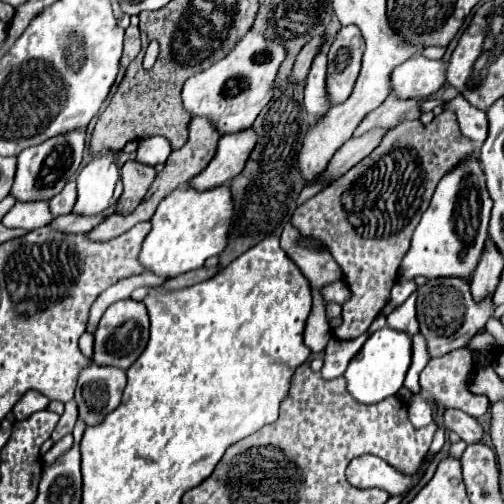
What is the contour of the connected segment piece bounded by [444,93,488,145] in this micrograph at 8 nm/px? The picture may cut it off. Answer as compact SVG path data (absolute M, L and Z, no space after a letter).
M460 93L444 103L444 109L450 109L456 113L458 123L460 123L460 131L464 137L476 141L478 145L486 139L488 133L488 119L486 113L482 109L472 107Z

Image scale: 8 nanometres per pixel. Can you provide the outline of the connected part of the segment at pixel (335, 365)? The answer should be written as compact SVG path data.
M368 332L360 335L354 341L340 341L332 337L324 349L324 365L322 365L322 377L324 379L334 379L340 377L342 371L348 367L348 361L358 353L358 349L364 345L368 339Z

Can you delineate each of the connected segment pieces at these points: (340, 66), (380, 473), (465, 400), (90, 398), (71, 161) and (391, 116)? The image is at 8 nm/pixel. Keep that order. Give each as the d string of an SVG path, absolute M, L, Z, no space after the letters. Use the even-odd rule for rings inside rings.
M340 27L330 51L328 51L328 75L326 75L326 93L330 105L338 105L348 99L356 77L360 73L364 53L364 39L358 27Z
M362 455L362 457L356 457L350 461L350 465L346 469L346 477L354 487L360 487L360 489L378 487L378 489L390 493L392 497L406 495L412 487L418 485L418 481L424 475L424 469L428 469L432 459L434 459L434 455L426 455L426 459L422 459L420 467L416 469L416 473L404 475L404 473L400 473L400 469L388 465L380 457Z
M460 347L456 351L450 351L450 355L442 355L436 359L430 359L428 365L422 369L420 373L420 387L422 391L426 391L430 397L436 399L438 405L446 405L446 407L458 407L464 413L472 415L472 417L480 417L488 411L490 401L486 395L474 395L470 391L470 377L474 373L474 351L468 347ZM462 379L468 379L468 391L464 391L462 387Z
M90 365L80 373L76 387L78 417L86 425L100 425L108 413L112 413L122 399L126 385L126 373L118 367Z
M86 129L70 131L66 135L52 137L36 147L26 147L18 155L16 179L14 179L10 195L14 195L16 201L50 201L56 193L60 193L64 189L64 185L68 183L68 177L74 175L82 163L84 131Z
M388 95L388 99L376 111L370 111L362 119L360 127L354 131L354 137L360 137L372 129L392 129L406 119L418 119L418 117L420 117L418 101L396 99L394 95Z

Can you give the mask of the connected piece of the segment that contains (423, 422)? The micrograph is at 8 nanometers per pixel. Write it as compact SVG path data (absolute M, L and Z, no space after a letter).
M414 395L410 399L410 403L408 403L408 419L416 429L426 427L428 423L432 423L432 409L420 395Z

